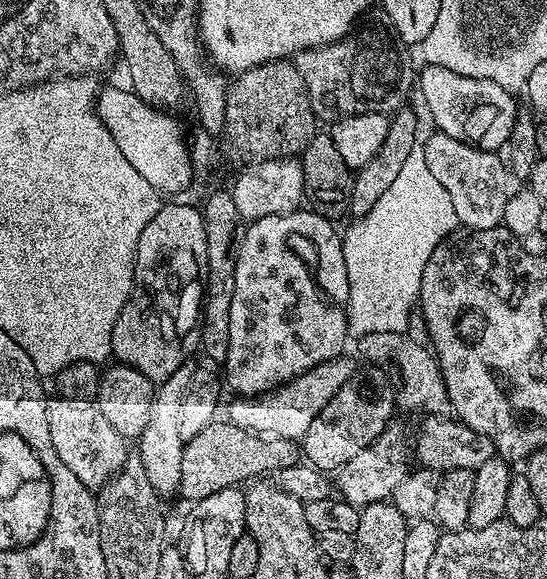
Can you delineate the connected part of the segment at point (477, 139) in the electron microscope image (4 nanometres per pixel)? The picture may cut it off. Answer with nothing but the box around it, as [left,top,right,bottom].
[416,64,519,152]

